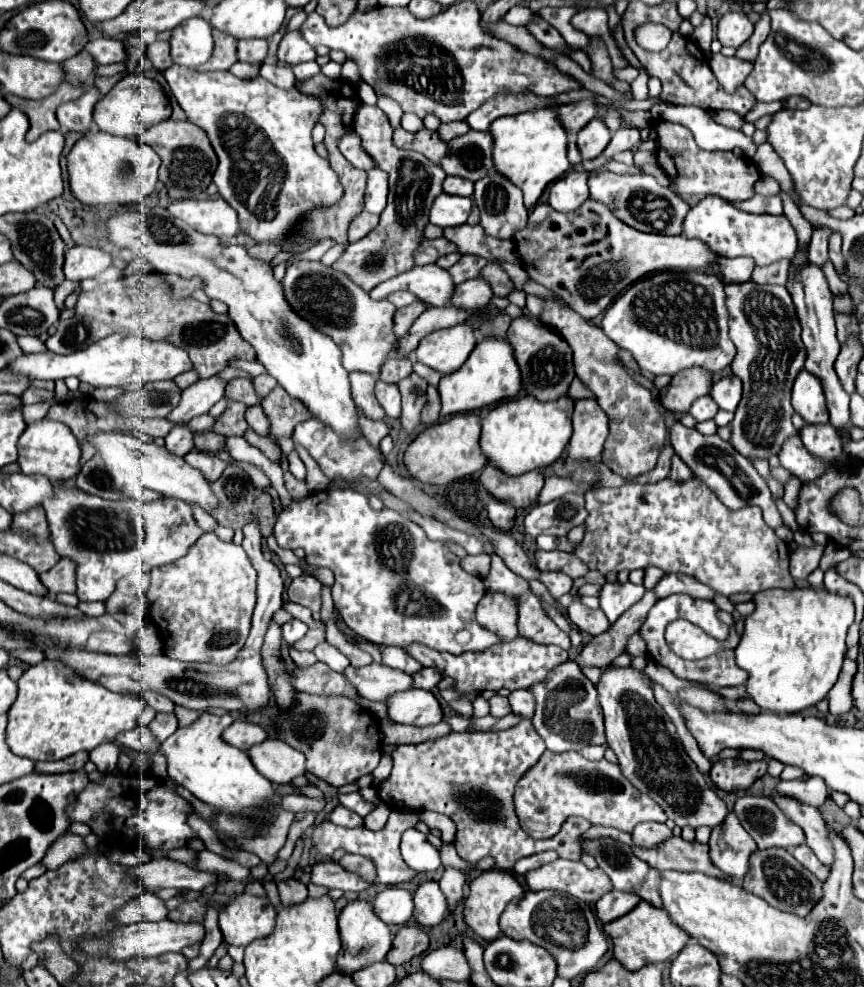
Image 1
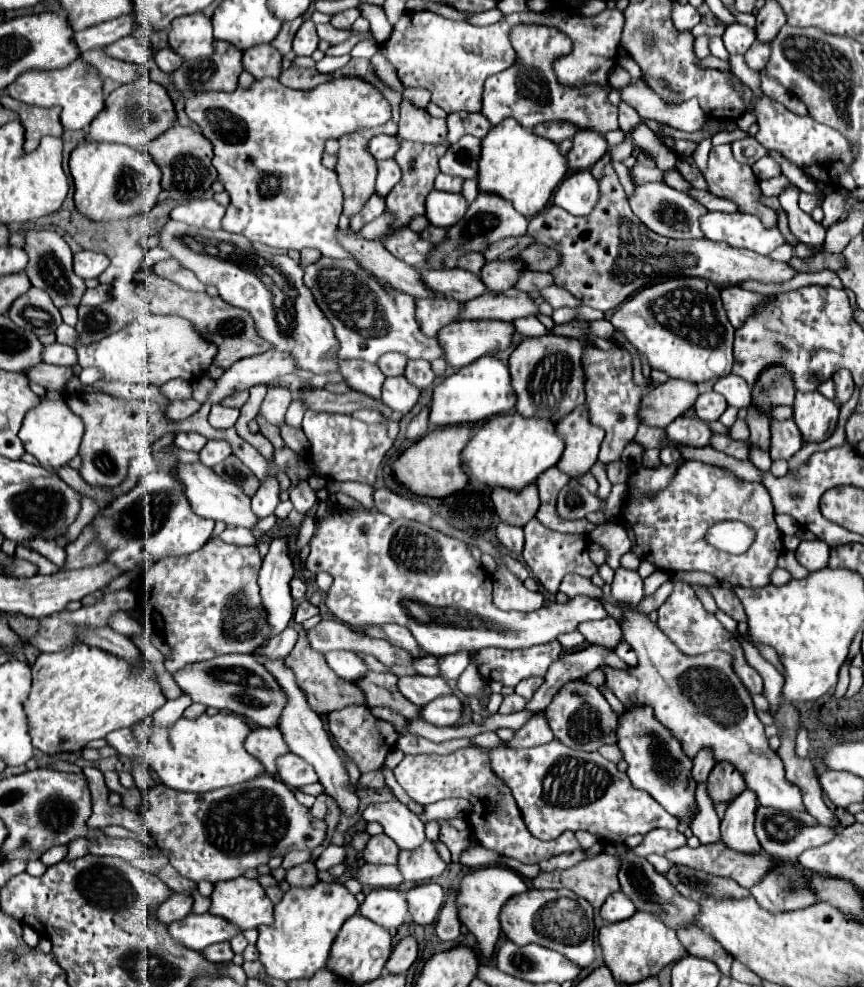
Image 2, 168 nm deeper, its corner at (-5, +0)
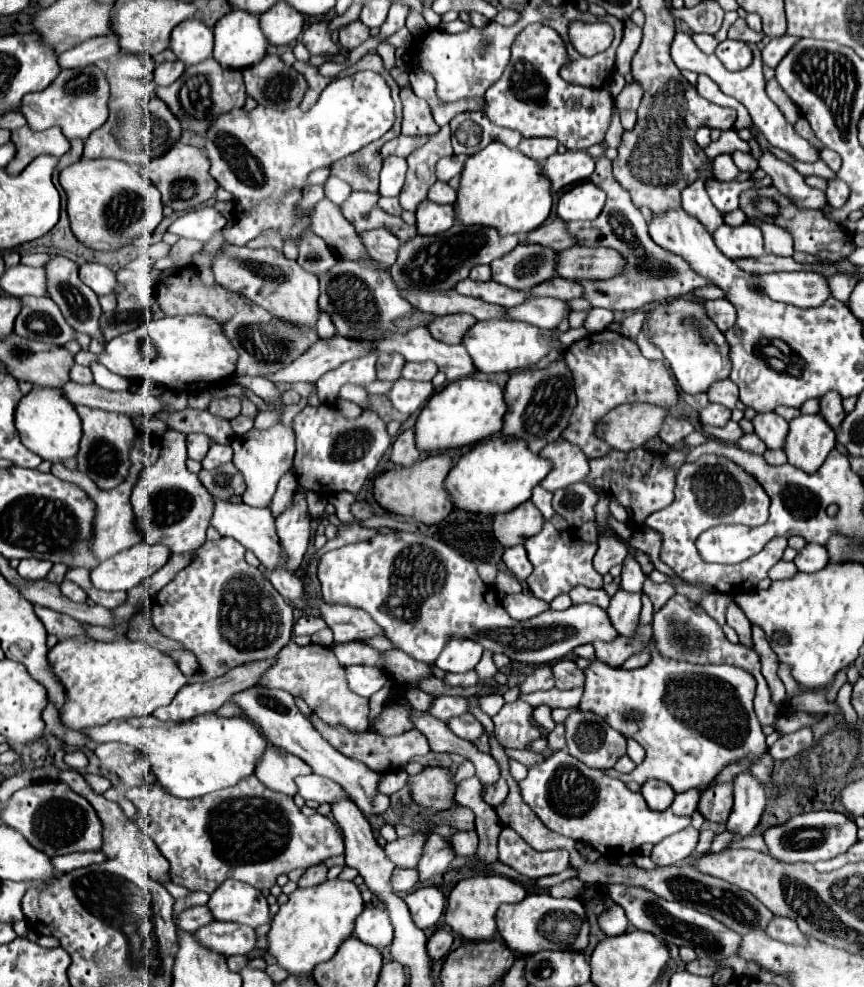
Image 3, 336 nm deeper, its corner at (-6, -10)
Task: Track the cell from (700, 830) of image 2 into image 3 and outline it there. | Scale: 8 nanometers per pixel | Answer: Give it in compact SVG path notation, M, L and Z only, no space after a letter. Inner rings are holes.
M722 832L722 834L718 834L718 836L714 838L714 842L712 842L712 852L722 852L724 848L728 848L728 844L730 844L734 838L736 838L734 832Z

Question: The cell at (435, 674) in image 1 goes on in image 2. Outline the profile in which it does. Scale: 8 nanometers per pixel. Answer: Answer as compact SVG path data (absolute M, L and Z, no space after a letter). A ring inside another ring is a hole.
M457 652L457 654L447 654L439 658L439 674L445 680L457 680L461 672L469 664L469 652Z

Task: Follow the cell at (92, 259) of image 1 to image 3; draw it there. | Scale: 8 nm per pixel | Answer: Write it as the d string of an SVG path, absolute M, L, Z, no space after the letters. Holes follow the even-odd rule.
M82 264L80 266L80 278L86 286L90 286L98 296L106 296L106 294L116 294L118 290L118 280L116 280L116 272L112 272L108 266L102 264Z

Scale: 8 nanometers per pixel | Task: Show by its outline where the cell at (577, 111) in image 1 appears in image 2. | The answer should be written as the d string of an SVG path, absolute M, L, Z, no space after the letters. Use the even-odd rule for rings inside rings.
M553 120L553 122L541 122L533 128L535 134L545 136L553 142L563 142L563 140L571 140L577 132L577 128L571 122L561 122L561 120Z

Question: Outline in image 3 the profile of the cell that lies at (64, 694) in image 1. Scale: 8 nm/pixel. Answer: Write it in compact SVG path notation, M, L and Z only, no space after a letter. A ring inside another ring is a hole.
M126 636L114 642L60 640L48 652L48 658L54 674L68 692L60 720L72 730L100 726L124 716L150 716L156 708L170 704L176 692L188 682L168 654Z

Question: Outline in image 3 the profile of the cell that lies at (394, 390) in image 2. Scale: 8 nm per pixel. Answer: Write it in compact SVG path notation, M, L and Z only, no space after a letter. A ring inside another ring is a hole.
M400 378L390 390L388 398L392 400L396 410L404 414L414 414L418 408L422 408L422 404L426 404L426 400L432 394L434 394L432 382L410 382Z

